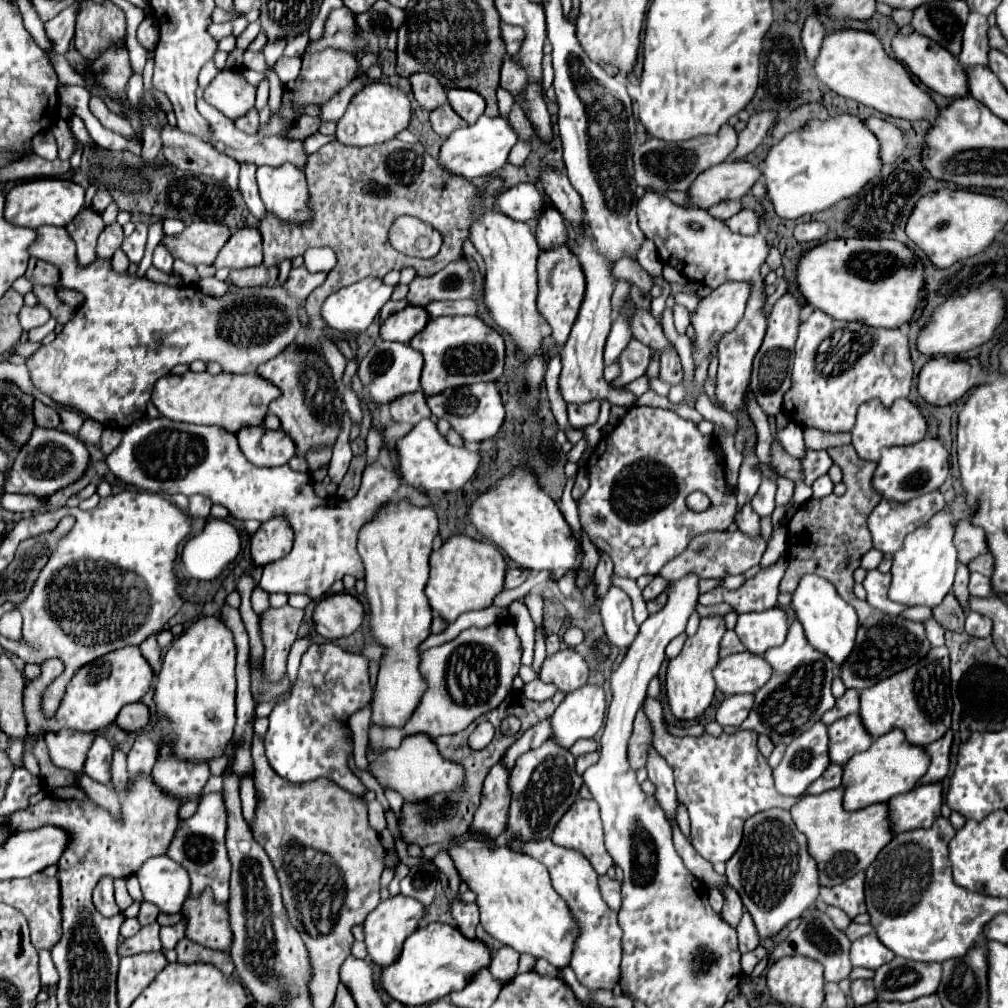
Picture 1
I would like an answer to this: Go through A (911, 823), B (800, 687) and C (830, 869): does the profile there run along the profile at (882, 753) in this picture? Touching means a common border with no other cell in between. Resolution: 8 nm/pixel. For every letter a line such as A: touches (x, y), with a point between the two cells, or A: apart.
A: touches (903, 793)
B: apart
C: touches (856, 809)

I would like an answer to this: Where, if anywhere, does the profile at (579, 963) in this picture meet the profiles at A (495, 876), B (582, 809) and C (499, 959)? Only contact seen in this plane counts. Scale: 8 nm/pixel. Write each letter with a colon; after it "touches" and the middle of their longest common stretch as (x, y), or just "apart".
A: touches (555, 891)
B: touches (578, 852)
C: apart

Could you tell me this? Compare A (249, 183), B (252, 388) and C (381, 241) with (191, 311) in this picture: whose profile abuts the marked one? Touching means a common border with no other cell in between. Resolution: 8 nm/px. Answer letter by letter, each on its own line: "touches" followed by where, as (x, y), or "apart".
A: apart
B: touches (238, 373)
C: touches (314, 289)

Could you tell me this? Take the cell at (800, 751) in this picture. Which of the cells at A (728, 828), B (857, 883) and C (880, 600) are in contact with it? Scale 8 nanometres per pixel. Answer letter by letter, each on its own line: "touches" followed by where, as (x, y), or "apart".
A: touches (778, 791)
B: apart
C: apart

